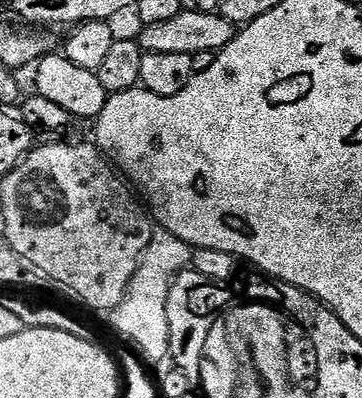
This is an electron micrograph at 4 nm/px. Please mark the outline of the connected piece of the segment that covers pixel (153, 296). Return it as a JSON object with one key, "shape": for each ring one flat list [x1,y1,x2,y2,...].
{"shape":[[158,229,151,244,147,244,147,252,143,252,139,268,125,293,125,299,111,312,114,332,122,334,127,341,134,342,141,349,142,356,153,366,164,367,170,361,167,320,169,293,177,277,184,270,190,269,193,251,194,247,187,245,179,236]]}

